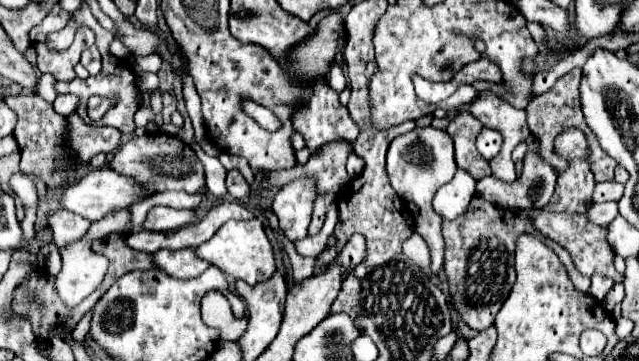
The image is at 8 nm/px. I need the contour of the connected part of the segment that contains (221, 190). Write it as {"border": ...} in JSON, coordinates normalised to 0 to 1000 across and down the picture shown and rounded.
{"border":[[[302,396],[299,407],[305,413],[308,435],[315,440],[318,463],[321,463],[326,532],[333,535],[340,551],[352,546],[352,540],[355,540],[355,518],[352,507],[355,471],[346,457],[343,440],[330,440],[330,435],[324,435],[324,427],[318,421],[318,413],[315,413],[308,396]]]}

